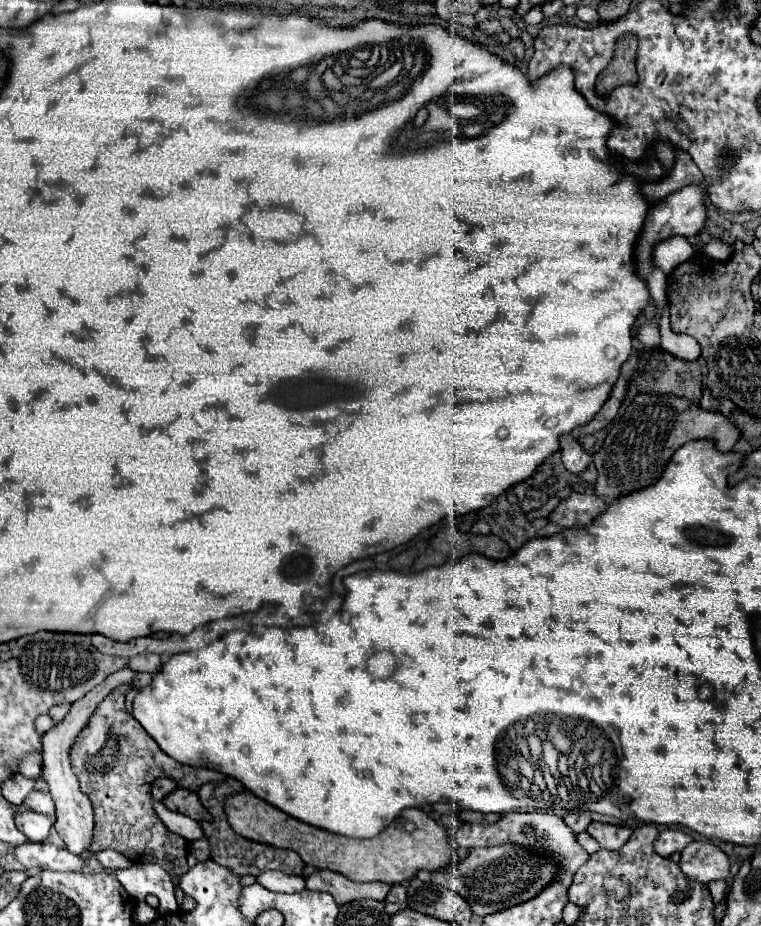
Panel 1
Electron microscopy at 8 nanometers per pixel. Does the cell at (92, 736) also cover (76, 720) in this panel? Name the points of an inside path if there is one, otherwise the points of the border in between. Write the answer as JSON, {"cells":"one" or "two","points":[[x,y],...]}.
{"cells":"two","points":[[70,753],[72,744],[76,741],[78,734],[84,731],[86,724],[90,721],[90,716],[92,716],[99,704]]}

